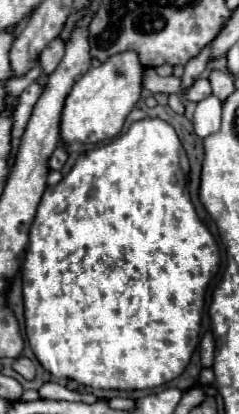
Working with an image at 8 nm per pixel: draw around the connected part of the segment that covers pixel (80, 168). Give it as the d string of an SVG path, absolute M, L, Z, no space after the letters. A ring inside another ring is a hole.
M141 119L131 123L129 131L113 139L111 143L85 151L79 155L73 169L53 187L47 187L41 199L41 215L35 215L29 245L25 251L25 261L21 269L23 279L23 303L25 303L25 333L29 345L39 359L39 363L55 377L75 379L83 385L95 389L155 389L183 373L197 343L201 329L201 311L205 301L205 291L213 275L219 271L219 247L201 223L191 203L185 185L179 181L181 169L181 141L175 129L163 119Z

